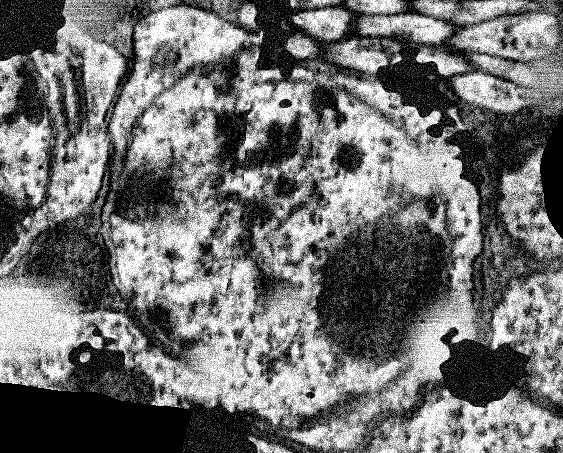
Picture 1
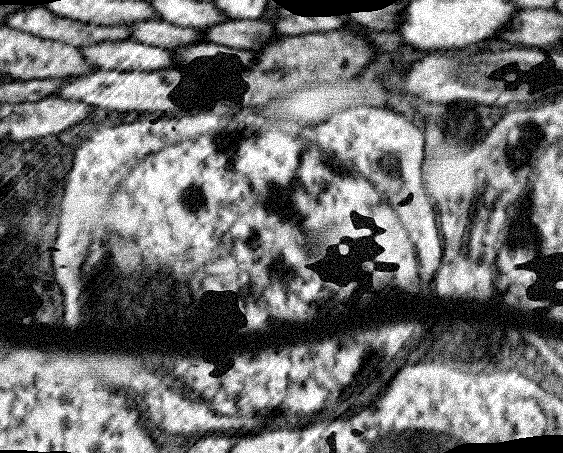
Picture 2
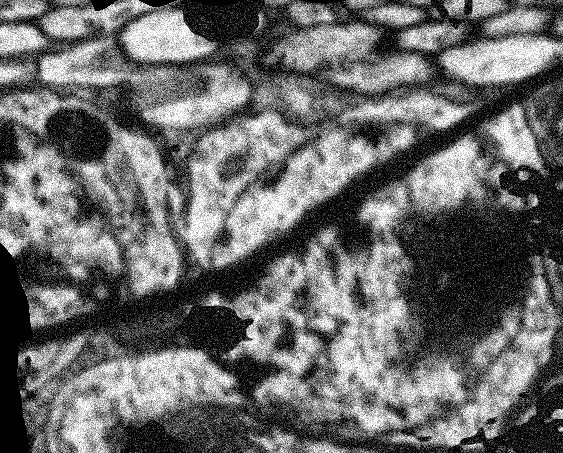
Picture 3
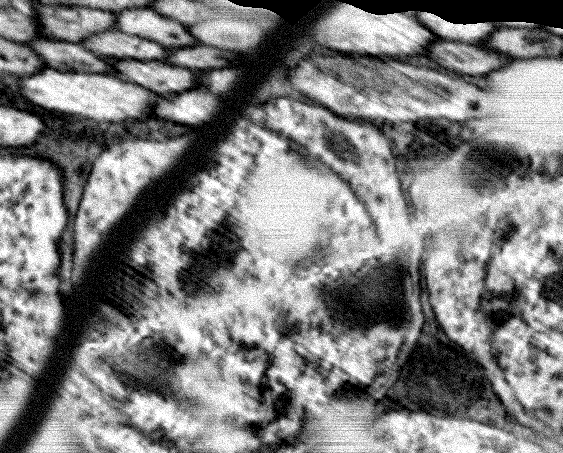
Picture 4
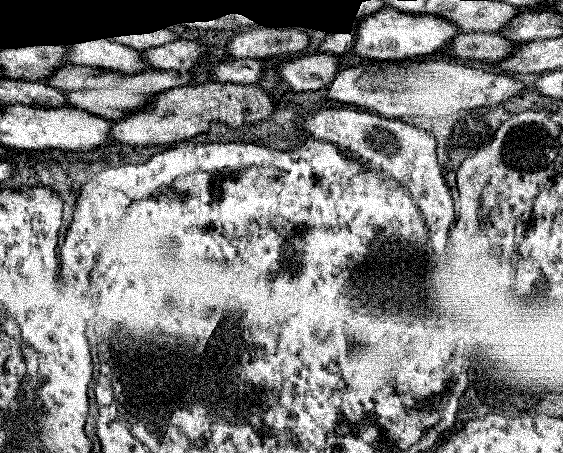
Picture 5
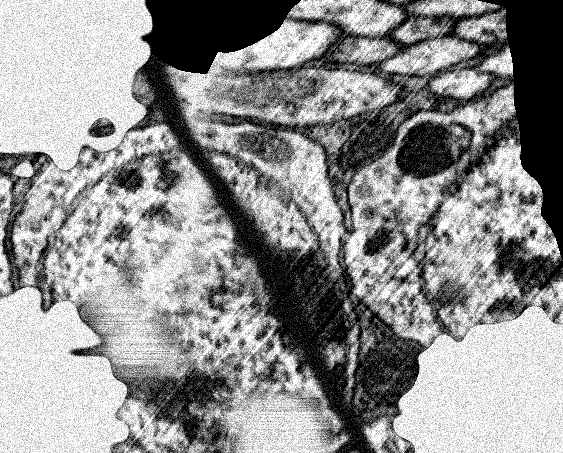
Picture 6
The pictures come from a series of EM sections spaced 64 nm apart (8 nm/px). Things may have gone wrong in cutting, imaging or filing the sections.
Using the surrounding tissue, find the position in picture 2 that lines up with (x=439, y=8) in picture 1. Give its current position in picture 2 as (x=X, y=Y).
(x=121, y=35)

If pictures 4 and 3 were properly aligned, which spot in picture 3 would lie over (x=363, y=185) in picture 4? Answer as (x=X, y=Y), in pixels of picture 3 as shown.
(x=224, y=198)

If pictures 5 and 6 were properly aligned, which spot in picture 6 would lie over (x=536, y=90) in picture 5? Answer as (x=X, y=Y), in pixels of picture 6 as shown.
(x=439, y=90)

